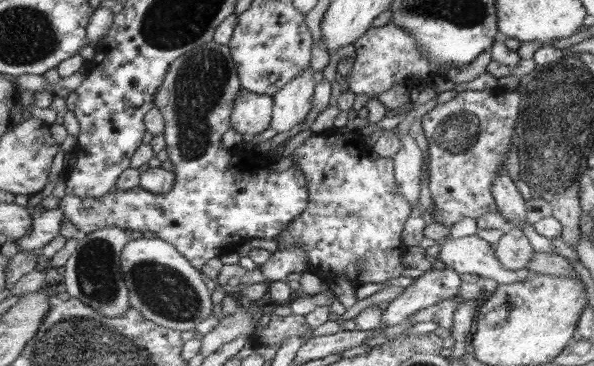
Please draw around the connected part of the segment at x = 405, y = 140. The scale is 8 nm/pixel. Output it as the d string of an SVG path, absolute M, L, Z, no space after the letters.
M397 128L391 131L396 131L396 135L401 141L401 149L393 157L394 176L397 178L398 188L408 198L412 206L417 206L421 211L424 211L425 209L418 201L419 182L421 182L419 178L421 178L421 167L424 161L421 148L407 131Z

